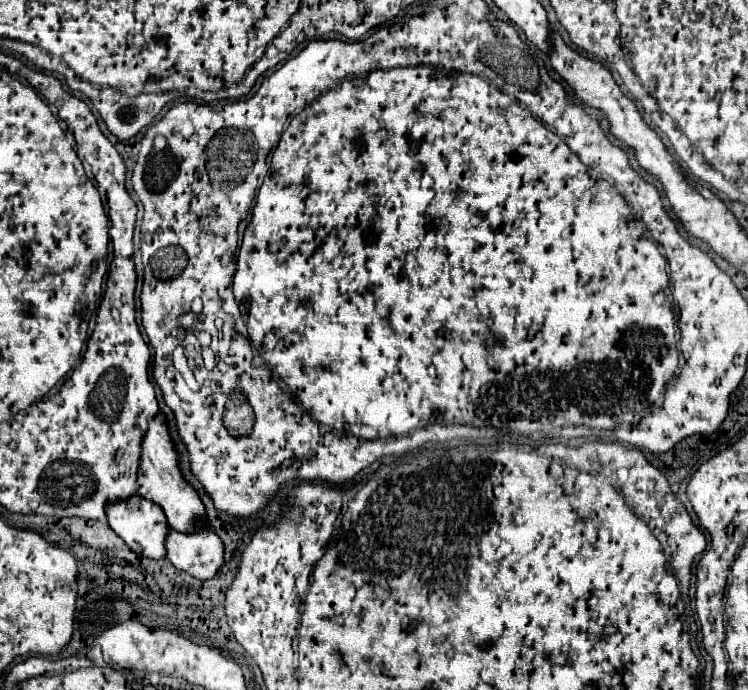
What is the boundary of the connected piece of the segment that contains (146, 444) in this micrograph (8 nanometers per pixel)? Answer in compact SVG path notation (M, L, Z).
M159 414L147 428L147 434L145 434L145 440L143 440L137 484L139 484L139 494L143 498L147 498L147 500L151 500L151 502L155 502L157 506L163 508L163 512L167 516L167 522L173 530L193 532L193 530L199 530L207 524L205 506L203 506L199 494L193 490L191 484L187 484L183 480L183 476L179 472L177 454L175 454L171 438L169 438L163 414Z

